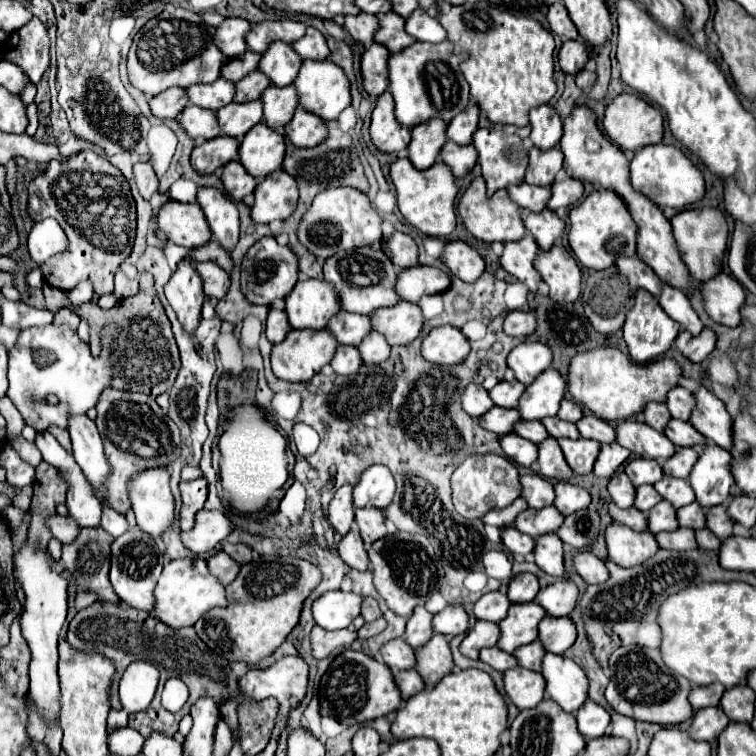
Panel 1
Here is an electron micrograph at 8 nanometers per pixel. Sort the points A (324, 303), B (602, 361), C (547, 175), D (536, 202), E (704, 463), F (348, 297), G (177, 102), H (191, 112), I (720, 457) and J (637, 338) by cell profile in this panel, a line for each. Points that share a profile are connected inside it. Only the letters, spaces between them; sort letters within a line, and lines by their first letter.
A
B
C
D
E I
F
G
H
J

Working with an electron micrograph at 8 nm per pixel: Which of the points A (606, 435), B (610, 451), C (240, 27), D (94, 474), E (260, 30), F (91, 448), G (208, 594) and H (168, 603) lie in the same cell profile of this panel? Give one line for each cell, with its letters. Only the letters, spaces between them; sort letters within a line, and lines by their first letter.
A
B
C
D F
E
G H

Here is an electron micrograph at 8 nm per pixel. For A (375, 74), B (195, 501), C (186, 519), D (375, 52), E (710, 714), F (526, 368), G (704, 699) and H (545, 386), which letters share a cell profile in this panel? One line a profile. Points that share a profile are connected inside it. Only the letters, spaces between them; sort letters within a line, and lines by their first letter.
A D
B C
E
F
G
H

